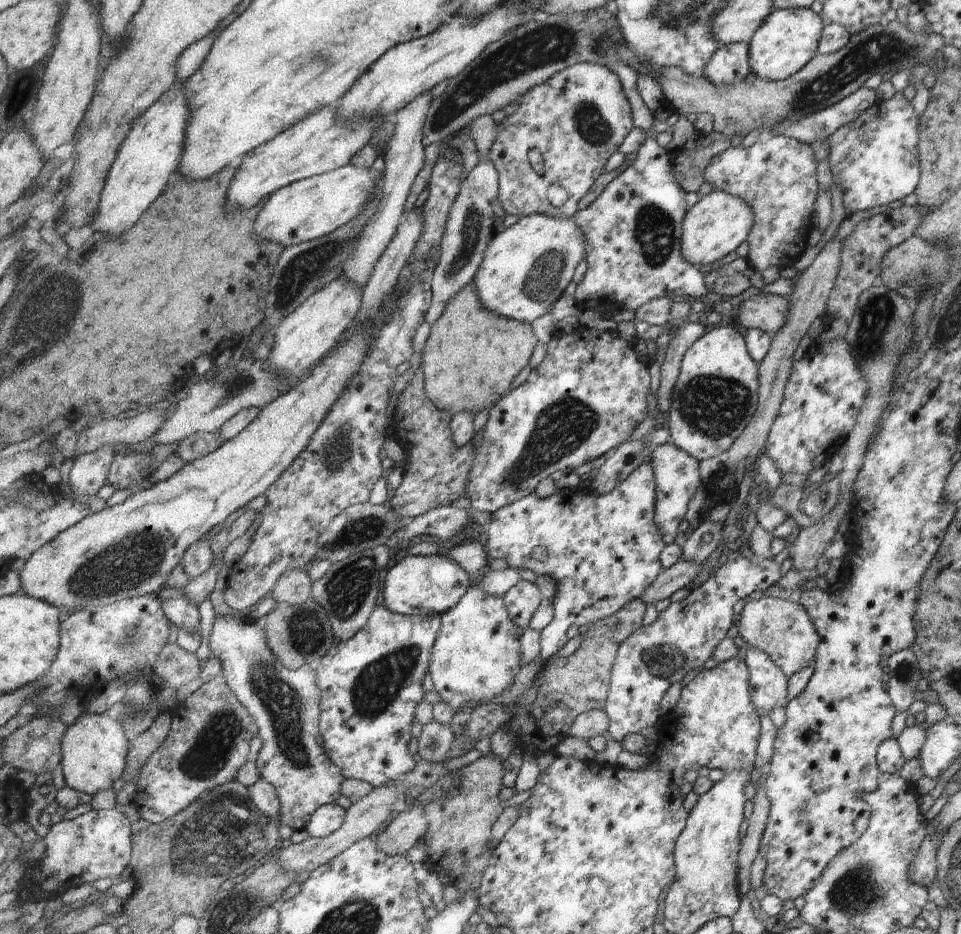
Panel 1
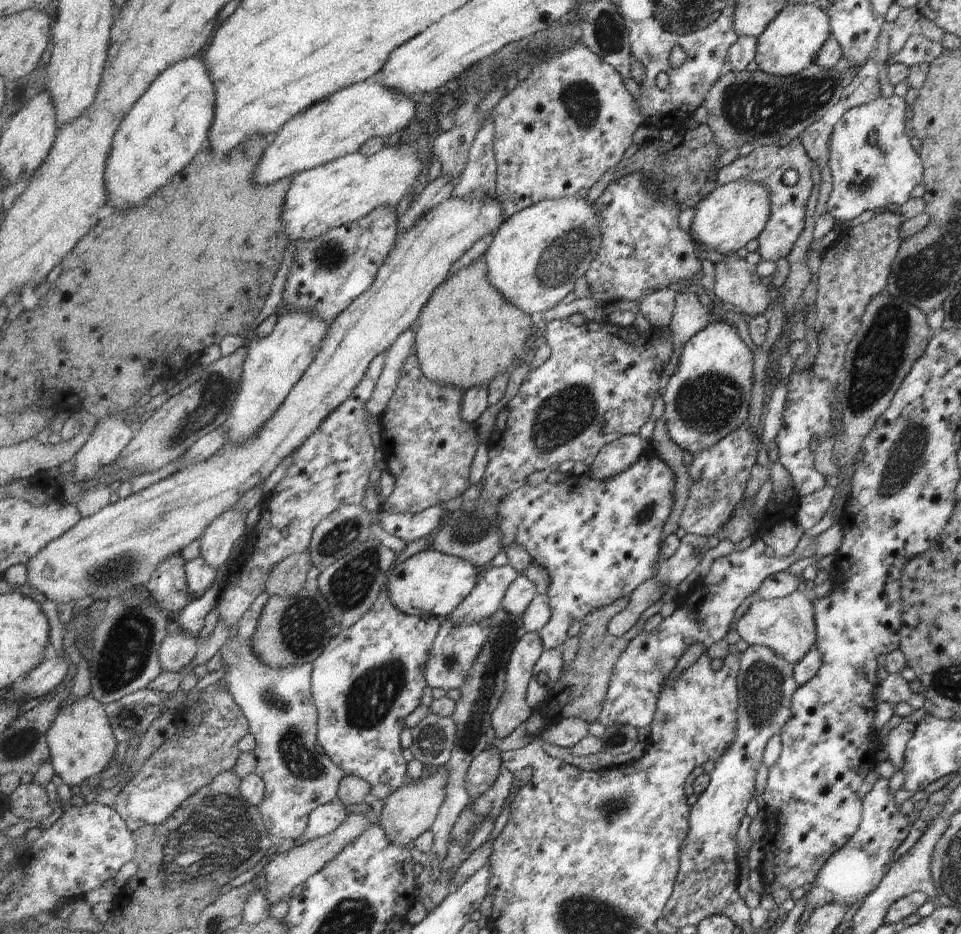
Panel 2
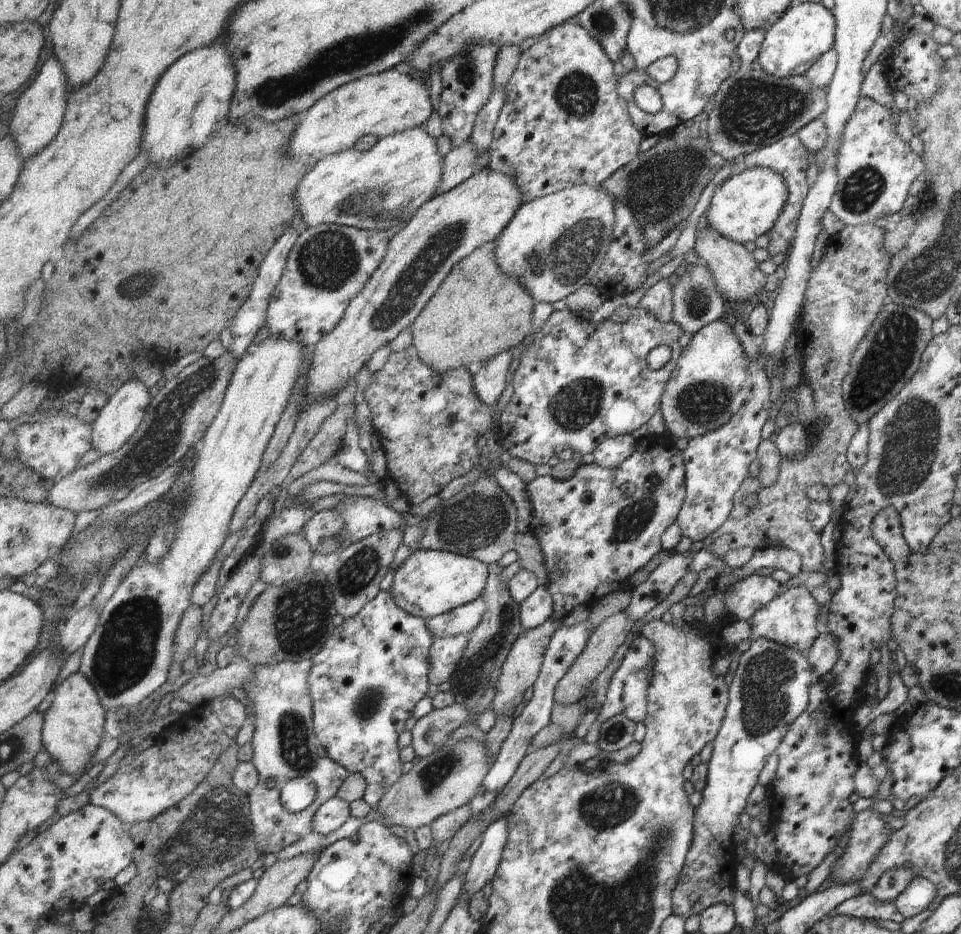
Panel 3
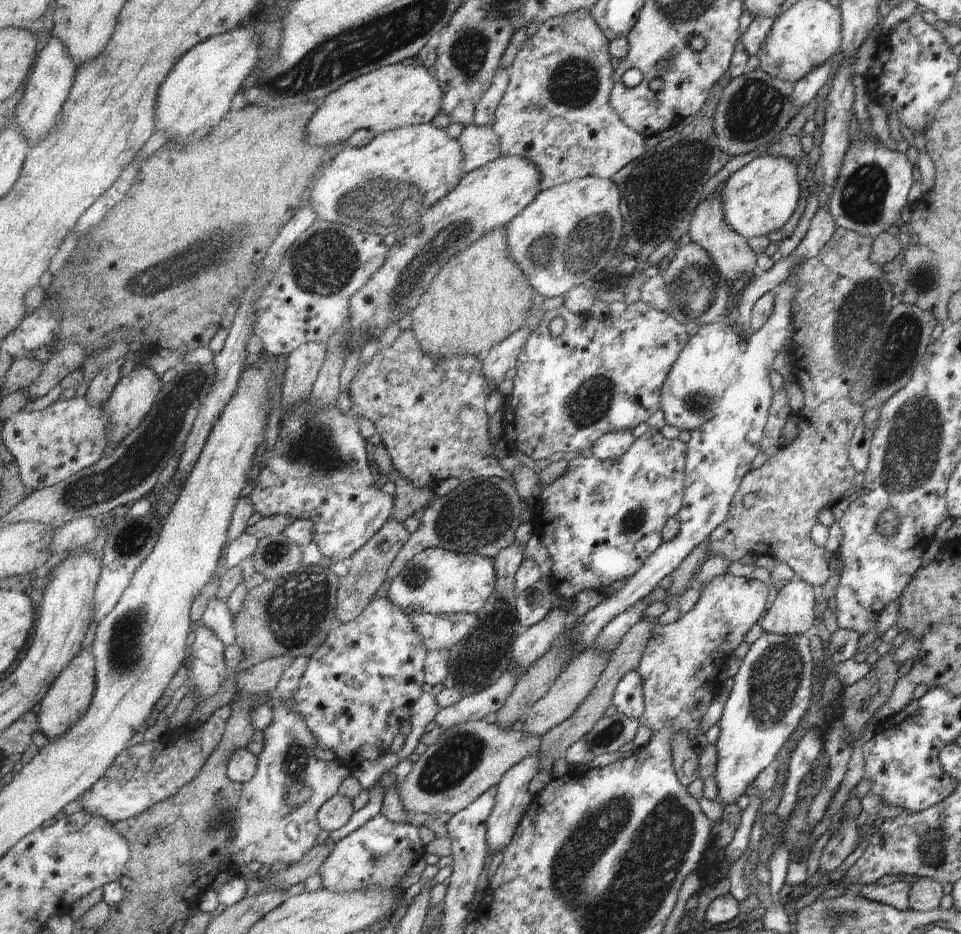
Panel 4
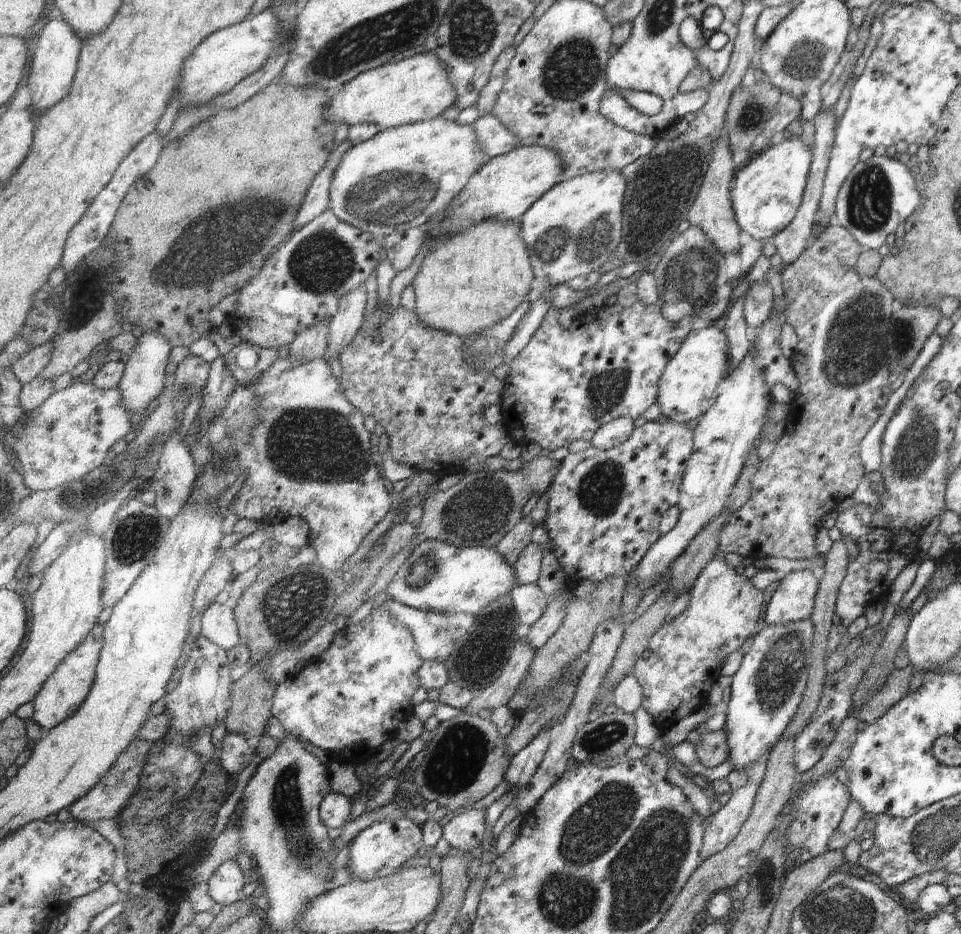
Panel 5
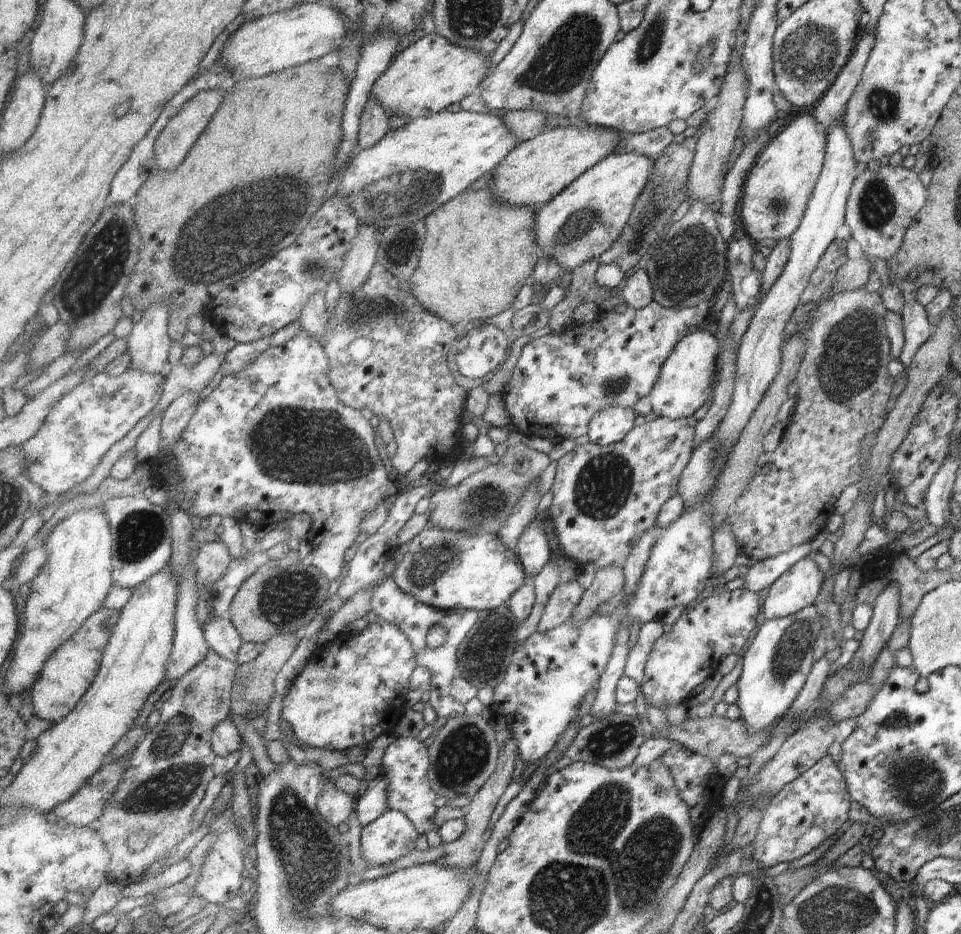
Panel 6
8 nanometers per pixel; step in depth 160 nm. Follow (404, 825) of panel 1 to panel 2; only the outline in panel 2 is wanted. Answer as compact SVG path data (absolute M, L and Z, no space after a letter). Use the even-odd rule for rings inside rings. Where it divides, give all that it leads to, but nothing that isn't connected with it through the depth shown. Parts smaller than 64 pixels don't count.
M440 767L437 771L420 782L411 783L395 791L384 801L383 812L381 813L381 826L388 833L389 840L399 846L407 847L422 834L425 834L437 820L440 808L446 799L446 768Z

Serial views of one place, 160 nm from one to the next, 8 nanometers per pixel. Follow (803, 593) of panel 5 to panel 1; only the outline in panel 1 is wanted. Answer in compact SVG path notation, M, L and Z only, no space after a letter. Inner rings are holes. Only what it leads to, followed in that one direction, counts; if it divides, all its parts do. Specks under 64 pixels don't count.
M765 596L749 599L737 619L736 626L742 640L766 653L787 679L813 664L819 635L797 600Z

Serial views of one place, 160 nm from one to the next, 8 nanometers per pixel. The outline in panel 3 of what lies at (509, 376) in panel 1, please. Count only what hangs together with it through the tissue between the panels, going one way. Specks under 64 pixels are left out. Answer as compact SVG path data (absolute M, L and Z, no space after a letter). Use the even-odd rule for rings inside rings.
M496 242L487 243L453 267L436 295L411 326L412 344L417 347L419 356L440 374L461 367L478 368L503 351L509 351L513 347L521 348L521 344L528 341L529 334L534 332L531 320L536 301L517 279L500 269L496 257L497 245Z

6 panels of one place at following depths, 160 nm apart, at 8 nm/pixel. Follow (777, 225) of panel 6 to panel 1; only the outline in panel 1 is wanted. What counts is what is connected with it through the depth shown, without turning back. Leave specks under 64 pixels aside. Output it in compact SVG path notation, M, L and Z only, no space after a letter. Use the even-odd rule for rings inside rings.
M711 191L700 198L684 218L682 234L683 256L695 266L709 266L725 256L725 252L733 252L743 240L748 238L753 222L752 209L740 198L723 191Z

